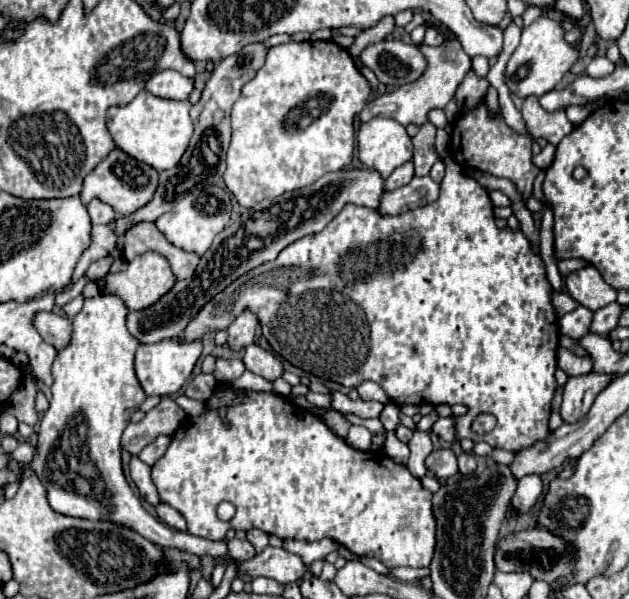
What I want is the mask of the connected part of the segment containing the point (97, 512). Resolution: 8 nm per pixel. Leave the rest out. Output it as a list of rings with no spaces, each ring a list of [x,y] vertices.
[[[99,293],[97,297],[85,299],[81,313],[73,317],[71,341],[57,351],[51,369],[55,379],[51,385],[53,397],[51,407],[39,425],[37,457],[31,465],[21,465],[21,469],[37,473],[47,489],[49,503],[57,513],[95,521],[109,519],[119,525],[129,525],[161,547],[175,547],[197,557],[209,555],[213,561],[237,565],[239,573],[247,573],[249,577],[263,575],[279,583],[299,581],[307,571],[307,565],[297,555],[267,545],[253,559],[233,559],[227,551],[231,533],[221,541],[211,541],[187,531],[169,529],[157,517],[151,517],[133,495],[121,471],[121,435],[129,425],[131,415],[143,405],[145,393],[133,371],[133,357],[139,341],[127,329],[127,313],[129,307],[117,295]]]

